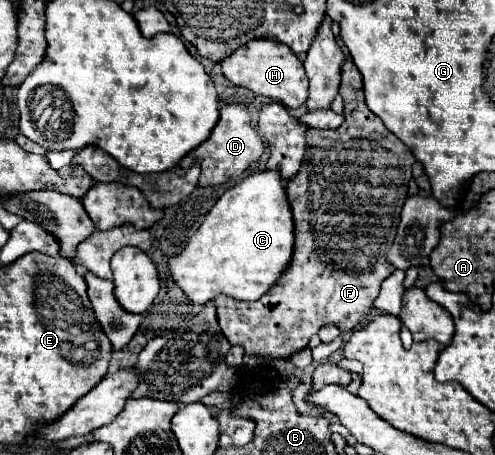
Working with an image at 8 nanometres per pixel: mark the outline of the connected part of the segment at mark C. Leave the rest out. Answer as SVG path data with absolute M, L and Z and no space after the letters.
M259 171L245 177L241 183L225 191L217 203L205 215L205 221L195 231L195 235L187 241L181 253L169 257L167 271L169 277L183 289L189 301L197 305L205 305L217 295L229 295L241 301L257 301L269 287L281 277L285 267L291 261L293 251L293 217L285 195L285 183L279 177L279 171Z

